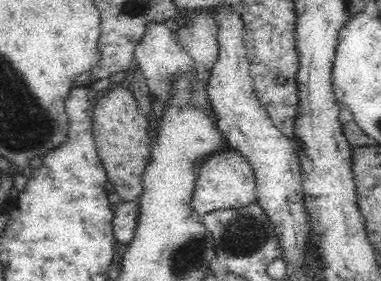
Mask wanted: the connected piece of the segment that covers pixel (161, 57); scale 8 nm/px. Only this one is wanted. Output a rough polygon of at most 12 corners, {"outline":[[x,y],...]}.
{"outline":[[149,23],[134,49],[149,95],[165,104],[191,56],[168,23]]}

